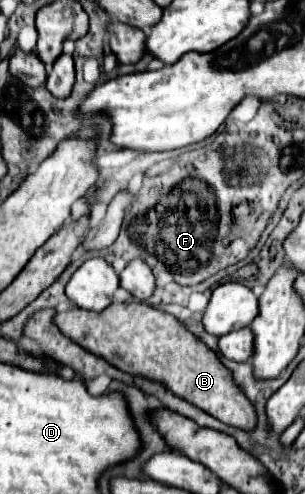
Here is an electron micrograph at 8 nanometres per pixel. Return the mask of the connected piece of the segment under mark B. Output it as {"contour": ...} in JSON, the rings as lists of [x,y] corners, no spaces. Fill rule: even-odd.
{"contour":[[[113,302],[105,312],[89,312],[75,308],[55,316],[57,326],[65,336],[83,346],[85,350],[105,358],[119,370],[141,374],[167,384],[177,396],[209,412],[217,420],[239,430],[253,430],[257,426],[255,406],[233,378],[233,372],[221,364],[217,354],[197,340],[189,330],[171,314],[153,308],[145,302],[117,304]]]}

